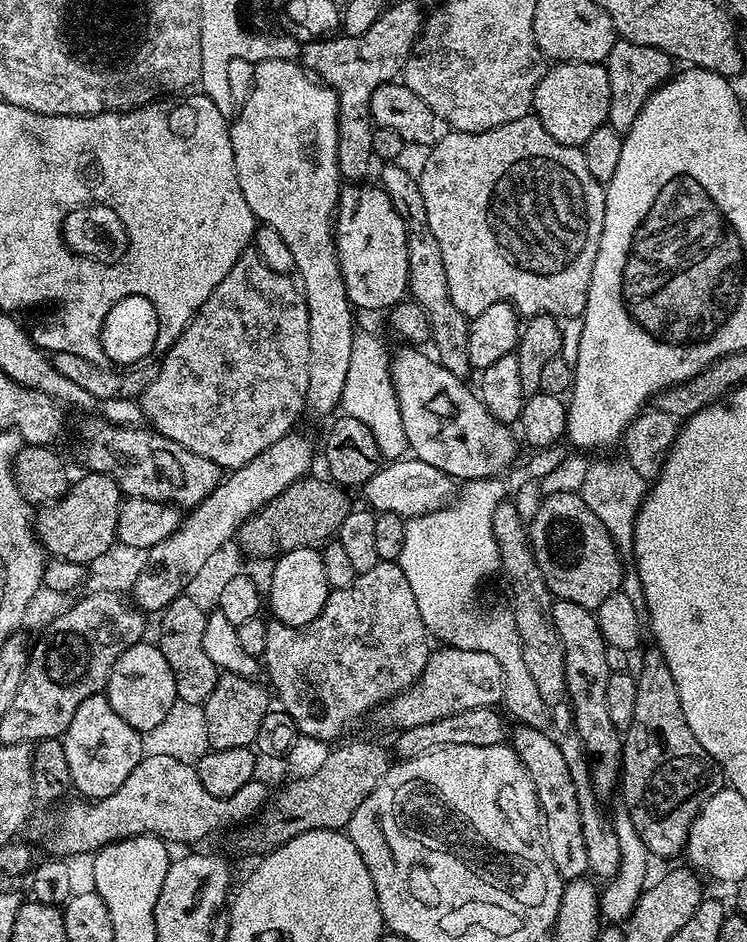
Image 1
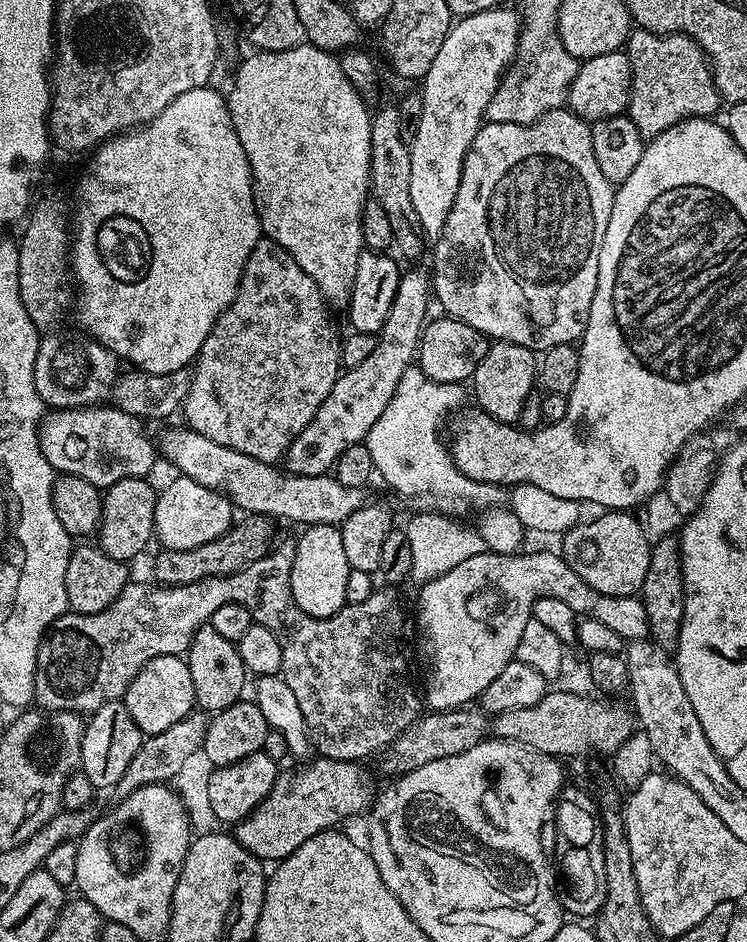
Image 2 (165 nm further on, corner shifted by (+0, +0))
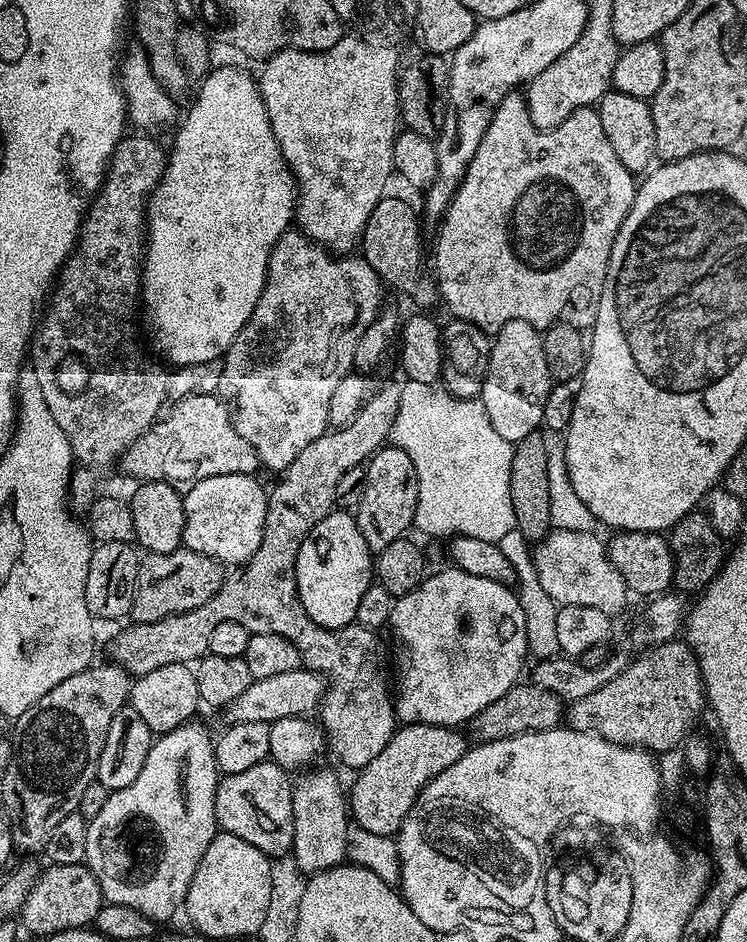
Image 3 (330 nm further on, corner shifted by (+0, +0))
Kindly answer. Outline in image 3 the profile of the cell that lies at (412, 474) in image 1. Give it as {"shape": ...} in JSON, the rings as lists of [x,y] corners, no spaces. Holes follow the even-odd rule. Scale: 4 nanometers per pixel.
{"shape":[[[556,528],[535,545],[536,553],[530,560],[538,574],[538,582],[546,594],[558,606],[590,606],[602,610],[602,614],[613,618],[628,604],[630,593],[622,574],[608,557],[605,541],[596,537],[595,531],[575,532]]]}

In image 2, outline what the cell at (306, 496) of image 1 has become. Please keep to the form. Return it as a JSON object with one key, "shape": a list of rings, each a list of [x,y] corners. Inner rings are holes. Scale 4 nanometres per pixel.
{"shape":[[[244,514],[226,529],[221,536],[214,538],[214,542],[206,542],[202,546],[194,546],[190,550],[170,550],[164,548],[156,556],[155,583],[165,586],[170,584],[189,584],[205,580],[211,576],[232,576],[235,572],[242,572],[258,558],[272,551],[273,521],[267,516]]]}

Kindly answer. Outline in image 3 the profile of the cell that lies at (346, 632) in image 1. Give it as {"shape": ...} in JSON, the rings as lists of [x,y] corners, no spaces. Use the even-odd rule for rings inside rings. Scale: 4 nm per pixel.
{"shape":[[[384,384],[380,389],[373,391],[365,400],[362,410],[358,410],[358,414],[354,418],[354,422],[350,422],[350,426],[345,428],[337,428],[329,430],[323,436],[314,438],[314,442],[310,442],[310,446],[306,446],[306,450],[302,450],[302,454],[298,454],[298,458],[294,458],[294,462],[290,462],[290,466],[279,473],[278,480],[280,484],[276,484],[270,488],[268,492],[268,509],[266,510],[266,526],[262,534],[262,542],[258,546],[258,550],[253,554],[251,560],[243,565],[239,570],[225,579],[224,585],[218,590],[218,594],[214,594],[214,598],[210,598],[210,602],[206,602],[202,606],[198,606],[198,610],[190,610],[183,612],[177,616],[170,618],[162,618],[158,622],[150,622],[149,624],[133,623],[132,628],[128,628],[120,636],[120,641],[116,644],[116,656],[114,656],[115,663],[121,665],[125,672],[131,674],[133,677],[145,676],[150,674],[150,670],[158,670],[158,666],[170,666],[171,664],[186,664],[191,665],[193,662],[199,661],[201,658],[209,655],[208,643],[210,642],[210,633],[222,622],[238,622],[242,626],[246,626],[246,630],[250,633],[257,632],[258,634],[282,634],[290,642],[294,642],[294,646],[300,655],[300,663],[303,667],[316,672],[323,676],[325,681],[330,682],[330,698],[325,698],[320,701],[318,705],[318,717],[324,723],[324,732],[328,735],[328,744],[332,747],[332,752],[351,770],[359,770],[365,768],[374,758],[378,758],[378,754],[382,754],[382,750],[386,750],[386,742],[390,742],[390,738],[396,733],[398,727],[398,719],[396,711],[393,708],[393,693],[390,691],[390,680],[388,684],[388,668],[384,665],[384,644],[379,640],[377,633],[370,628],[364,628],[361,624],[355,622],[342,626],[341,628],[323,628],[318,626],[310,618],[310,614],[306,614],[306,610],[302,606],[300,597],[296,594],[296,563],[298,562],[298,550],[302,550],[302,542],[306,538],[306,534],[310,534],[310,530],[314,530],[314,526],[318,526],[318,522],[322,522],[322,518],[326,518],[328,513],[333,511],[336,499],[334,498],[334,489],[337,488],[339,480],[342,479],[342,474],[346,474],[346,470],[351,468],[359,468],[365,463],[378,449],[385,447],[386,441],[392,432],[394,418],[398,414],[398,402],[400,401],[400,384]]]}

